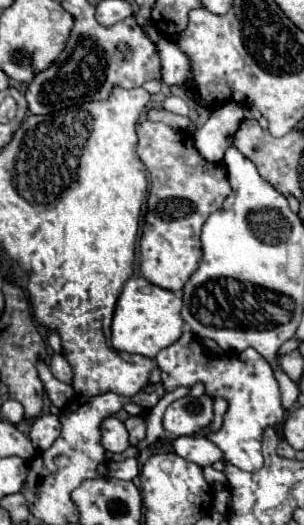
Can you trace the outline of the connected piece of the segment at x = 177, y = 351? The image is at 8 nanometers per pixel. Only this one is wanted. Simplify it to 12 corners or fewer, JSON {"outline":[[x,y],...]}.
{"outline":[[186,331],[156,355],[166,391],[202,381],[228,401],[216,445],[258,471],[286,415],[254,349],[210,353]]}

